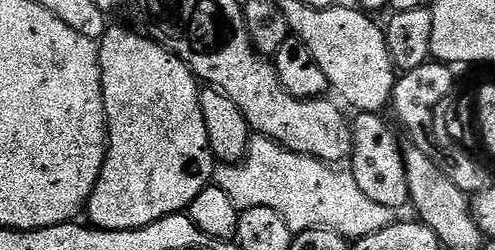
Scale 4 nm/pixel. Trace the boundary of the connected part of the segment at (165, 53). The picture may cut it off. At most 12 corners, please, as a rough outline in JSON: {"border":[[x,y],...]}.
{"border":[[149,36],[98,42],[99,230],[183,213],[216,159],[200,83]]}

